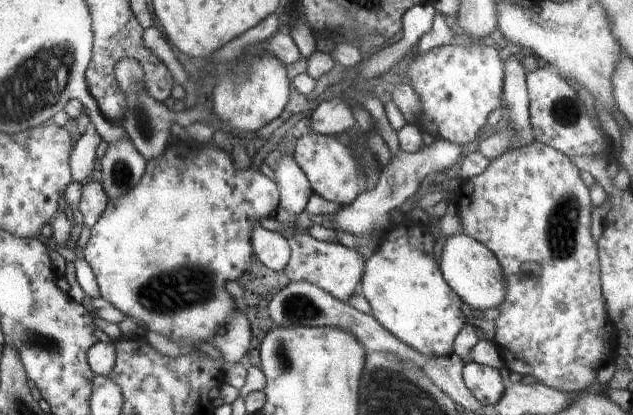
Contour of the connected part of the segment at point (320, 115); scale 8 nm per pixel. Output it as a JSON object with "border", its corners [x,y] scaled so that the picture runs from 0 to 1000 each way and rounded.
{"border":[[[545,236],[507,243],[491,272],[488,294],[494,320],[536,330],[564,306],[564,294]]]}

